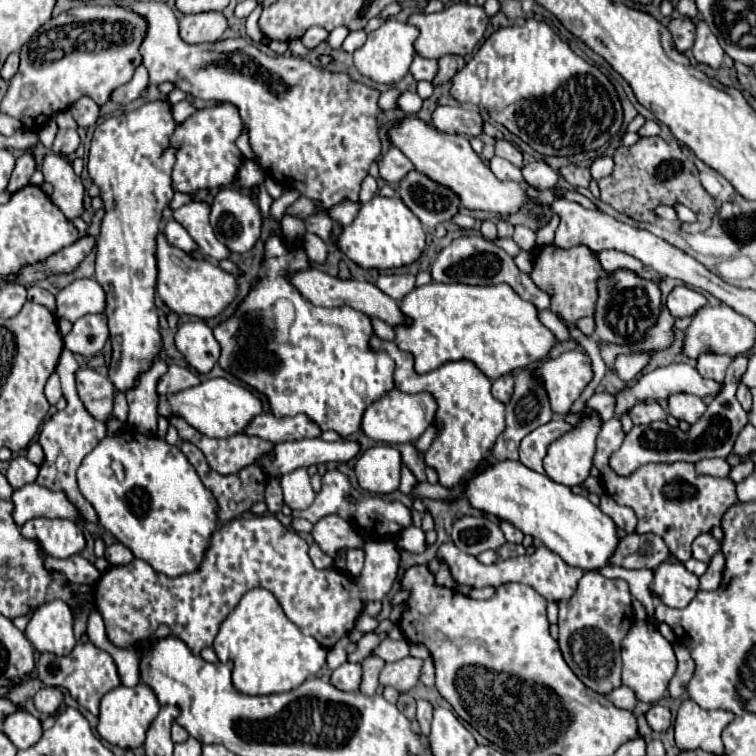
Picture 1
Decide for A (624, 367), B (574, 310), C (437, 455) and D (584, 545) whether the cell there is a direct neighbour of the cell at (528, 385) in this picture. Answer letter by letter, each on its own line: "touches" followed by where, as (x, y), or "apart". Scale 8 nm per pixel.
A: apart
B: apart
C: touches (500, 433)
D: touches (505, 459)

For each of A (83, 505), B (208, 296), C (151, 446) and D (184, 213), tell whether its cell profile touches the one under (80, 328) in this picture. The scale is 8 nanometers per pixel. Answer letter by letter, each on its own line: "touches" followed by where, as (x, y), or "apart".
A: touches (69, 350)
B: apart
C: apart
D: apart

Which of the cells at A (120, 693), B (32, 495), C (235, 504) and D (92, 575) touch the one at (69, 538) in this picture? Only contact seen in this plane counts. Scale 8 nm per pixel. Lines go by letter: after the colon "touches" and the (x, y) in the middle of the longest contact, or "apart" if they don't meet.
A: apart
B: touches (51, 517)
C: apart
D: touches (64, 557)

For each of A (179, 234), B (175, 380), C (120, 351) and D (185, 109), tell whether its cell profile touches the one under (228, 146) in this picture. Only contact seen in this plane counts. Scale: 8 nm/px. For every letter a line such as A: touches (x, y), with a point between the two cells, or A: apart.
A: apart
B: apart
C: touches (175, 158)
D: touches (189, 116)

